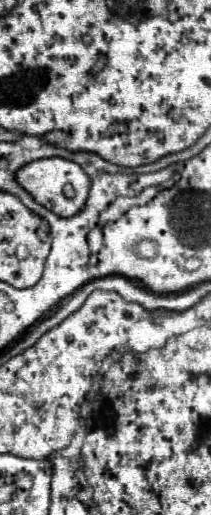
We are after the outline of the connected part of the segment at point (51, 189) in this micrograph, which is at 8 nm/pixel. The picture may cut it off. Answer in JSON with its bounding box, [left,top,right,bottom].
[16,158,90,216]

